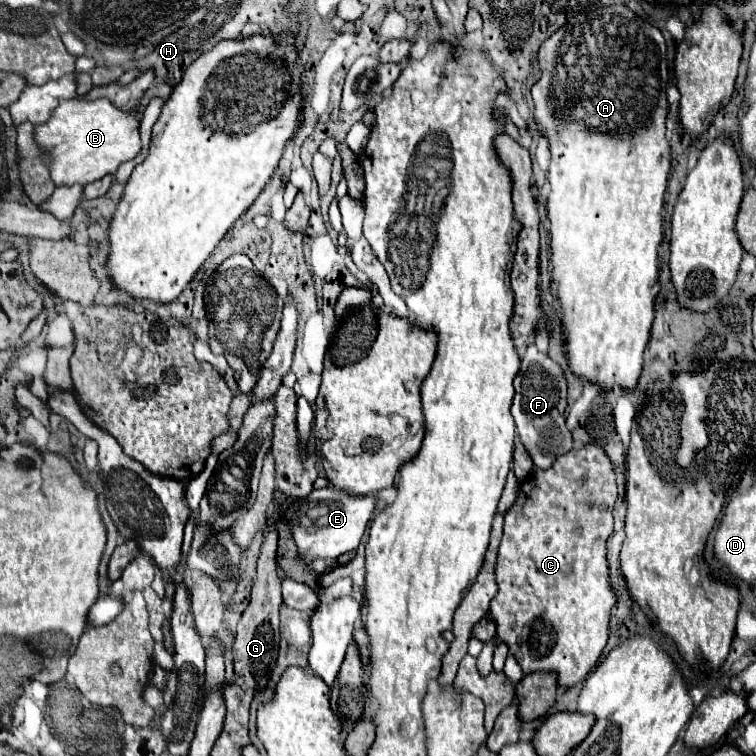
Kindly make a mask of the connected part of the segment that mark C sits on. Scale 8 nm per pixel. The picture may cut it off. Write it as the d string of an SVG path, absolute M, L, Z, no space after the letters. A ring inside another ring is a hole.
M585 445L585 447L575 447L571 449L565 457L559 457L559 461L553 463L551 469L545 471L535 471L529 479L525 479L519 485L517 499L513 507L505 513L505 527L503 527L503 539L499 545L497 553L497 565L495 565L495 581L497 581L497 595L491 601L491 617L497 625L497 637L509 647L509 655L517 659L521 665L523 673L533 673L533 671L551 671L557 673L557 685L559 687L573 687L579 681L587 677L591 667L597 663L607 637L609 637L609 617L611 609L615 605L615 593L609 589L609 567L607 567L607 557L605 557L605 543L607 537L613 533L613 505L617 501L617 485L615 485L615 471L601 447L595 445Z

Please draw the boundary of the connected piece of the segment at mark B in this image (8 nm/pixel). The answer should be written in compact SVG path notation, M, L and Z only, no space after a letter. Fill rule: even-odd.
M75 97L61 101L47 123L35 125L33 139L43 153L43 163L55 187L93 183L107 173L115 173L123 161L133 159L141 151L137 117L113 107L107 99L81 101Z

